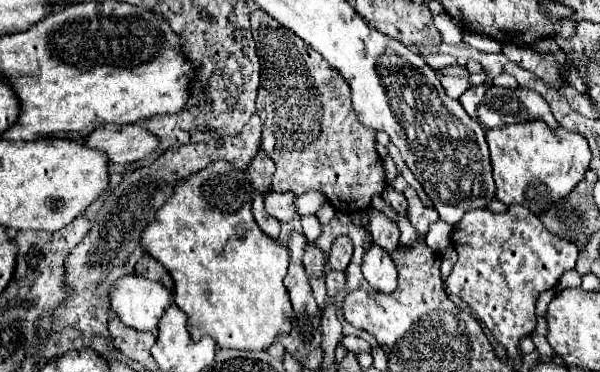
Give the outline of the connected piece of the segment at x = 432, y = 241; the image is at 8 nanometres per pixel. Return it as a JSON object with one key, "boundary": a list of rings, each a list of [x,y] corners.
{"boundary":[[[438,221],[430,227],[430,231],[426,235],[426,245],[432,251],[442,253],[446,247],[450,247],[450,235],[452,235],[452,225],[446,225],[444,221]]]}

